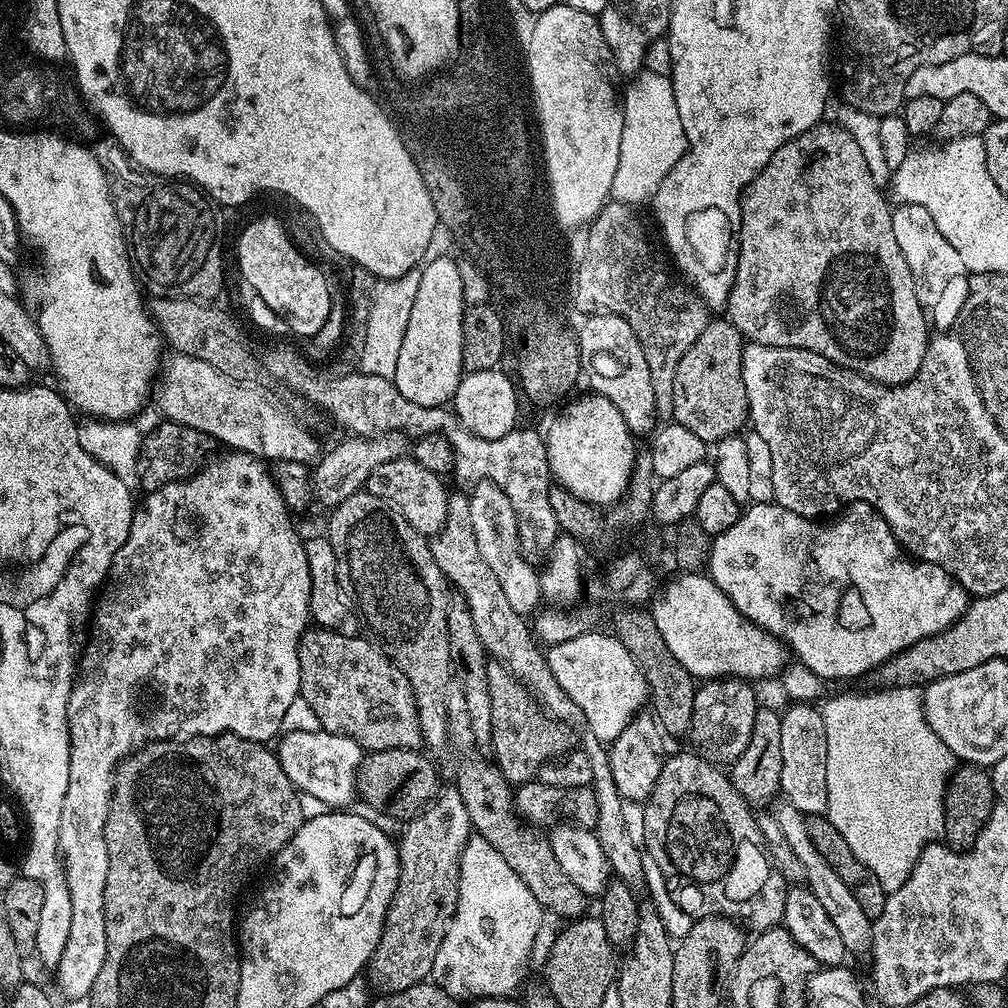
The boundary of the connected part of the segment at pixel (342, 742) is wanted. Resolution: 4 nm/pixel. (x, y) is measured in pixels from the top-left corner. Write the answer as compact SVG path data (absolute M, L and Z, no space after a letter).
M298 730L284 732L279 737L279 744L282 770L286 770L286 778L290 778L292 785L299 791L320 799L332 810L340 810L353 803L356 796L356 771L362 759L358 741L323 730L312 733Z

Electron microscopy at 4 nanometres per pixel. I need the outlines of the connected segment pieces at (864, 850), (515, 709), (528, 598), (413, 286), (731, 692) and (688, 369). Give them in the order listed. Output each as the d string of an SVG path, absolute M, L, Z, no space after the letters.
M881 688L867 691L844 692L841 696L836 696L833 700L822 704L826 722L826 802L828 803L826 815L828 821L834 826L834 830L838 830L838 834L842 834L842 838L846 838L846 843L849 844L850 850L854 850L858 862L862 862L862 866L866 866L874 874L874 878L878 878L882 890L889 893L898 890L902 886L902 882L906 882L906 878L910 878L924 847L937 843L943 837L944 791L948 789L948 779L956 771L958 761L946 746L946 742L942 742L942 738L929 726L928 720L924 717L924 698L917 689Z
M490 660L487 664L487 685L490 686L491 710L491 751L500 773L514 786L519 786L537 777L537 772L544 761L556 755L562 742L566 740L563 727L541 717L532 699L524 693L521 685L512 678L506 667L500 662Z
M484 480L471 489L468 500L471 521L474 524L474 535L478 542L478 551L482 554L483 561L486 562L486 565L490 566L495 577L498 578L499 585L502 586L503 593L506 594L511 609L516 610L523 618L535 613L542 604L542 597L540 595L540 573L534 565L523 556L523 552L520 549L519 526L516 524L514 507L511 506L510 499L507 498L503 490L501 490L498 485L495 485L494 482Z
M411 268L393 280L377 279L368 300L368 317L364 320L364 349L360 352L359 371L367 375L393 379L398 370L398 350L402 350L402 338L406 338L406 325L410 322L410 310L418 295L420 268Z
M709 679L697 687L690 741L691 747L704 759L717 766L728 766L746 750L758 707L756 692L752 688L755 687L744 679Z
M727 318L709 319L706 330L694 338L694 346L682 354L682 362L678 362L678 370L674 374L674 410L671 419L677 424L686 426L686 430L698 434L705 445L715 445L716 441L739 433L743 424L749 423L748 399L746 386L742 378L742 353L744 353L745 339L740 331Z

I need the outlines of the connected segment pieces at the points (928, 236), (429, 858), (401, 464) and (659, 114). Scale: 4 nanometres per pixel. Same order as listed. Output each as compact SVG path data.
M896 204L892 208L892 221L894 239L902 249L902 258L906 258L906 266L910 266L918 302L925 306L938 303L943 298L944 291L951 286L952 279L964 272L962 258L958 258L958 250L954 250L950 242L946 242L946 237L939 232L934 218L930 218L930 214L922 206Z
M455 786L446 788L437 791L435 800L403 825L400 840L398 836L398 886L384 919L380 941L366 969L367 983L380 994L401 992L431 977L434 954L438 954L438 946L442 946L442 938L456 913L460 852L474 829L459 790Z
M401 458L378 466L378 470L370 474L366 491L382 498L391 508L395 508L402 518L406 518L406 522L410 522L410 526L414 526L414 530L418 530L418 534L425 538L433 538L442 530L447 520L450 494L448 490L444 490L444 484L445 481L441 477L418 466L416 460Z
M642 70L631 80L625 96L624 93L622 96L622 141L611 197L617 203L640 206L640 203L647 203L656 195L666 174L685 155L688 139L671 77Z

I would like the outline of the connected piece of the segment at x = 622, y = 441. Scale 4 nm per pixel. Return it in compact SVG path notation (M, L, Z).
M586 392L572 401L544 432L551 477L575 497L600 507L619 503L627 493L636 440L618 408L604 395Z

